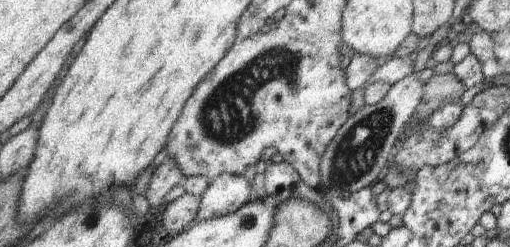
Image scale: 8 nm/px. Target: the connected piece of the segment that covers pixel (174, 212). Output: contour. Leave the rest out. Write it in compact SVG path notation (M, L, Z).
M185 193L173 200L165 210L165 227L171 231L181 231L192 226L196 223L202 201L201 195L191 193Z

